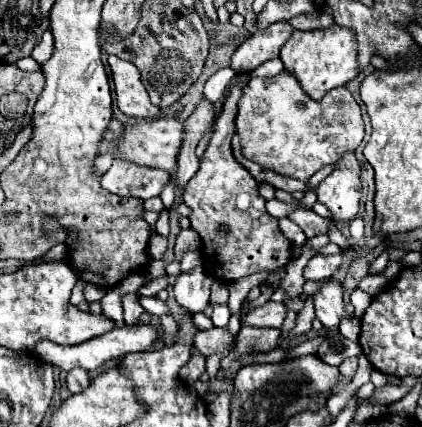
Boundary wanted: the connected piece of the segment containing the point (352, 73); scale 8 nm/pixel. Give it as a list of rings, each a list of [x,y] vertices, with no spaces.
[[[332,25],[328,29],[318,29],[318,31],[294,31],[290,39],[284,43],[280,51],[280,59],[284,63],[284,69],[298,79],[306,95],[314,101],[316,99],[320,101],[330,89],[346,85],[360,73],[354,33],[338,25]]]

